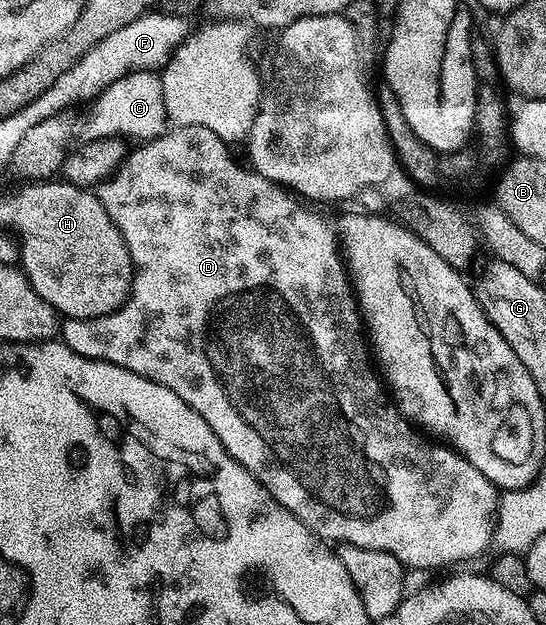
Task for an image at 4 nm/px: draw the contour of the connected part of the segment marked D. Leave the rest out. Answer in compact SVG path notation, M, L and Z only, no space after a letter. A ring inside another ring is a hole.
M205 125L172 126L166 134L140 142L136 147L139 147L136 151L126 152L123 162L97 187L101 205L105 205L105 213L113 217L113 225L117 225L131 254L131 263L135 267L131 293L117 310L108 315L96 319L64 318L61 323L61 342L73 349L73 353L81 353L81 357L121 365L157 385L165 385L165 389L173 389L173 393L177 393L177 397L181 397L181 401L189 406L195 403L192 409L199 407L197 413L203 411L201 417L205 417L206 422L211 419L209 429L213 429L213 433L219 431L218 438L223 435L220 439L223 448L228 453L235 451L233 458L249 469L249 473L253 473L258 483L262 483L282 507L289 509L289 513L293 513L324 541L335 545L352 543L365 549L387 551L407 569L463 563L466 559L477 558L487 546L490 548L500 498L497 488L458 451L442 442L422 439L411 420L393 402L384 380L373 366L373 355L369 350L369 339L365 334L357 296L332 224L330 227L321 216L302 207L307 205L288 194L278 183L261 177L246 166L239 167L238 161L231 156L232 148L221 137L217 137L213 129L205 129Z

